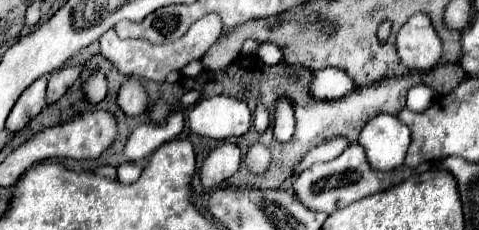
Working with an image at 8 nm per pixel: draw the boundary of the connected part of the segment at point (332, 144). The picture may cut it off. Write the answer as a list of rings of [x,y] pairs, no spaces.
[[[330,138],[328,142],[322,142],[318,144],[316,148],[312,148],[304,160],[296,166],[294,172],[302,172],[306,168],[310,168],[314,162],[328,162],[328,160],[334,160],[336,156],[340,156],[346,148],[348,148],[348,138]]]

